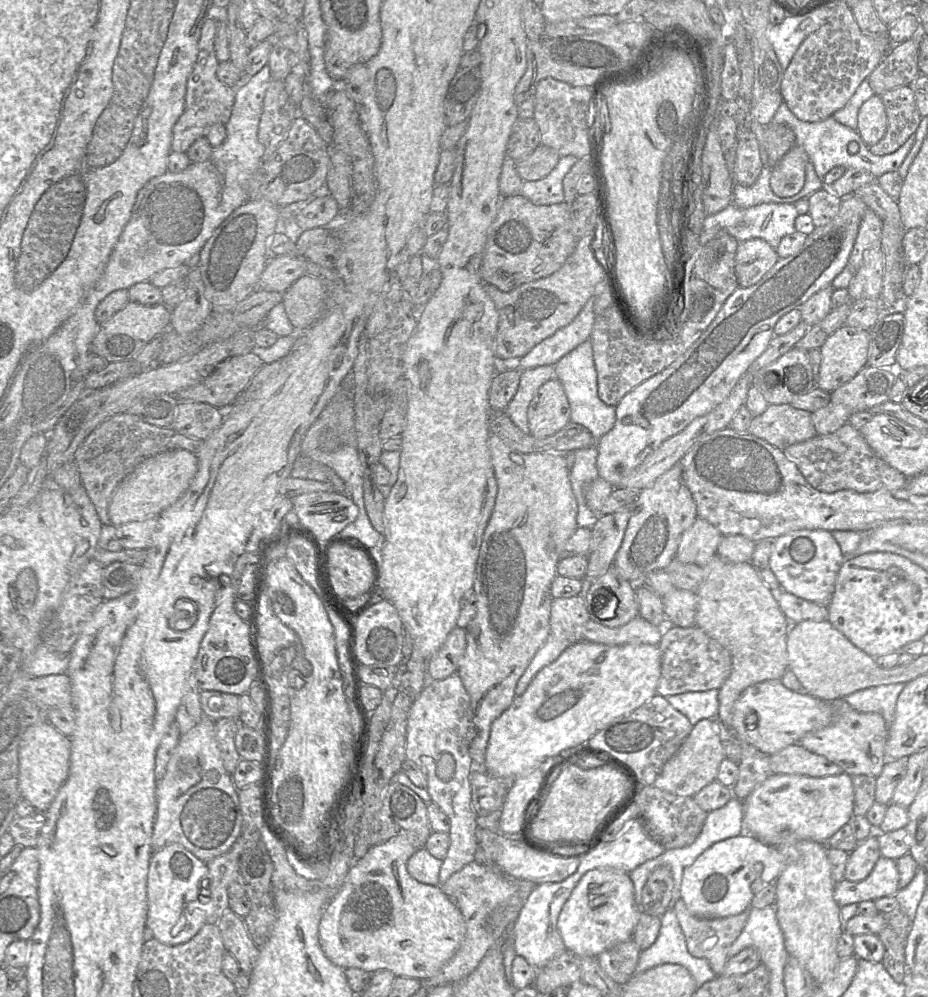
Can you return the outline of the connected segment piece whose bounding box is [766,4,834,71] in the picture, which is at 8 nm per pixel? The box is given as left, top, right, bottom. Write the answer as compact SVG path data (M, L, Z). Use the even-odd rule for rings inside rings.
M824 4L799 16L786 16L777 25L770 25L766 37L785 71L805 38L820 28L833 14L834 8Z

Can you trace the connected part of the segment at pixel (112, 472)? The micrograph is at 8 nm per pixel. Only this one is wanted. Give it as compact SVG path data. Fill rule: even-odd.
M119 413L101 423L78 447L74 458L82 485L96 509L100 522L103 525L112 524L108 514L112 494L139 463L170 450L183 449L197 454L203 446L203 441L181 435L170 427L162 428L148 424L127 413Z

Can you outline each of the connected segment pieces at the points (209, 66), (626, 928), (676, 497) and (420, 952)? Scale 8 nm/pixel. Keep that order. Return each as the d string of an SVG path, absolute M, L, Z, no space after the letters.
M207 17L201 27L197 60L187 80L185 108L173 128L171 151L187 152L195 140L206 136L211 126L225 125L230 119L235 101L235 87L227 86L217 77L219 61L214 49L216 32L217 21L213 17Z
M596 868L585 873L563 905L557 928L566 950L577 957L597 957L612 946L633 938L641 909L629 873Z
M677 462L651 486L638 492L631 505L631 517L612 567L636 586L642 585L642 580L651 571L666 569L676 555L682 534L697 517L696 503L683 481L681 464Z
M397 835L383 843L370 847L361 859L355 860L349 869L347 879L343 886L334 898L332 898L325 906L319 924L320 946L332 963L343 969L356 967L372 974L378 970L389 970L396 977L408 977L423 980L437 974L457 951L466 932L463 915L454 901L444 893L441 886L421 883L409 874L407 862L416 850L417 849L410 843L406 835Z

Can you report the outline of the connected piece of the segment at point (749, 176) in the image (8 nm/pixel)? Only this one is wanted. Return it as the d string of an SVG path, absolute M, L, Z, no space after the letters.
M738 126L738 144L733 170L734 182L743 186L753 185L762 167L760 147L756 135L750 128Z

